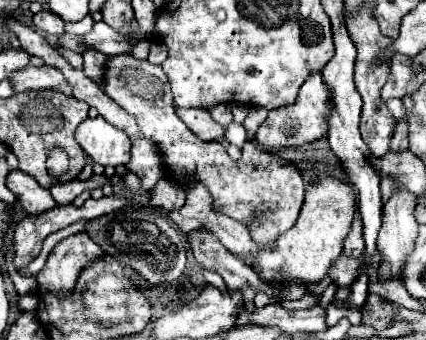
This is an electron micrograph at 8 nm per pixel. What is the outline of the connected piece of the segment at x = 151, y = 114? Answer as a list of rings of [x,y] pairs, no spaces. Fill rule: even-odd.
[[[128,53],[108,61],[102,89],[124,111],[136,117],[142,135],[158,147],[168,177],[182,187],[188,183],[204,183],[212,195],[212,207],[246,225],[258,245],[274,245],[278,235],[294,227],[304,203],[304,179],[292,159],[268,153],[258,147],[256,141],[248,139],[241,158],[232,161],[224,145],[202,141],[176,115],[170,83],[162,67],[148,61],[138,61],[136,65]]]

